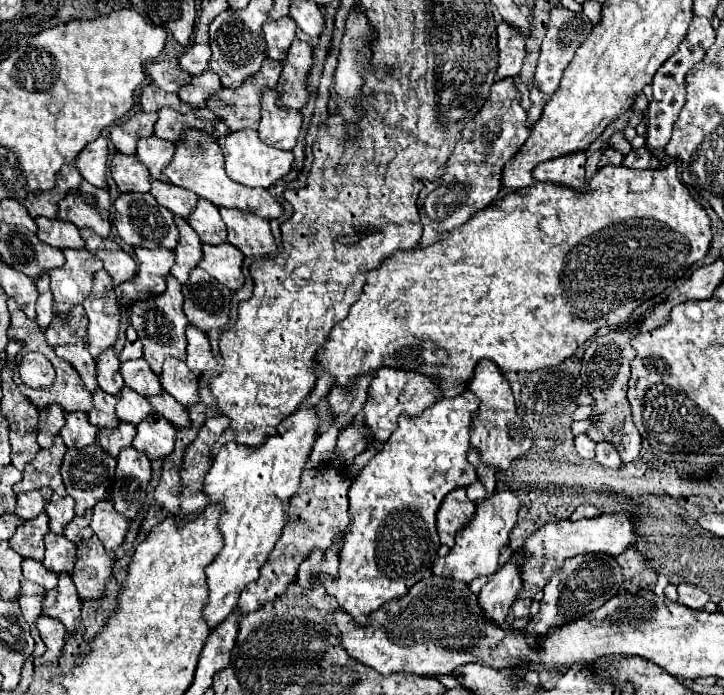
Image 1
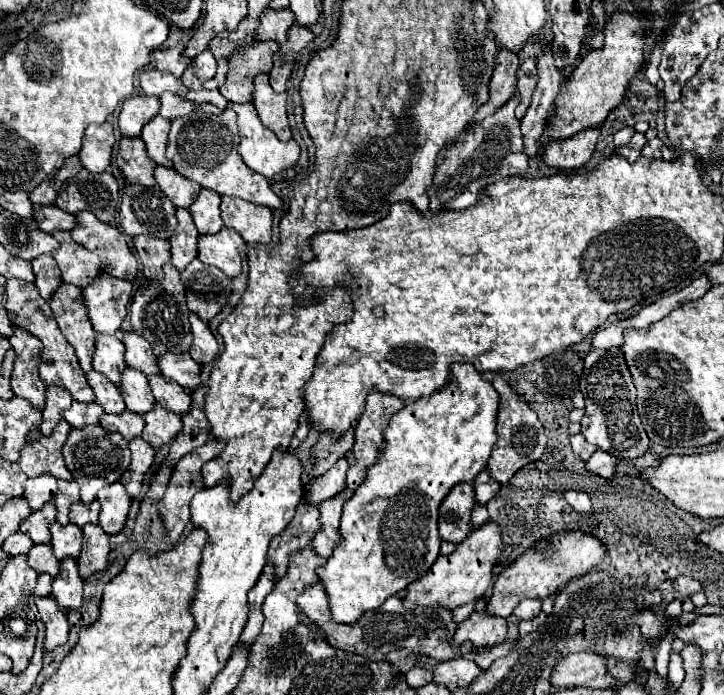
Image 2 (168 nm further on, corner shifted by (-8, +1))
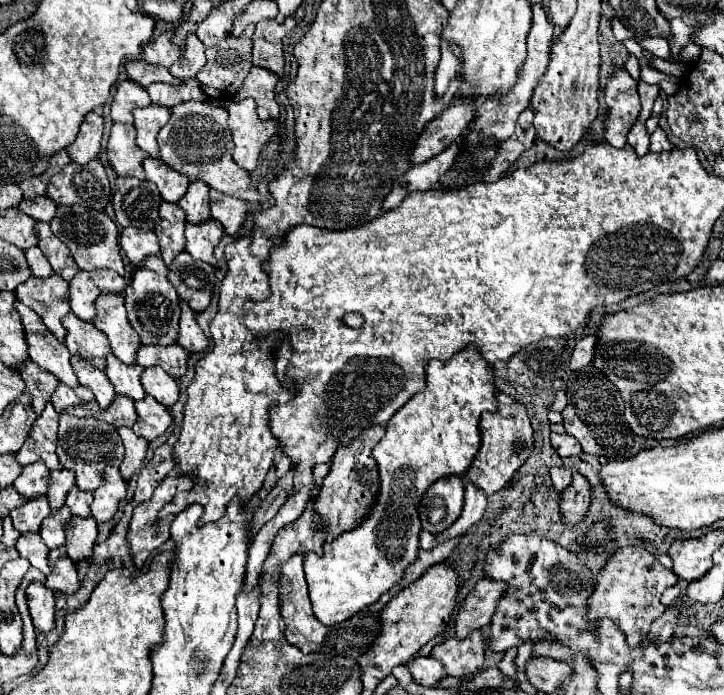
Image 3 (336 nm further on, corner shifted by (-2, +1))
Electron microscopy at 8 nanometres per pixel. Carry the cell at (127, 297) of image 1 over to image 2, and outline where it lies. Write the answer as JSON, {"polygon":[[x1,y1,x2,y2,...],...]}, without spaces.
{"polygon":[[136,236,134,238,134,250,138,252,138,258,144,266,144,276,150,280,156,278,162,270,162,264,166,264,170,260,168,240]]}

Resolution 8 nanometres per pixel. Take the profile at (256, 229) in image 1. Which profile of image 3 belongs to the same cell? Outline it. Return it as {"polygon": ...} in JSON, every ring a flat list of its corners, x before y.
{"polygon":[[210,190,210,212,212,212,212,218,218,220,226,234,234,236,238,234,238,230,242,228,244,220,246,220,246,214,254,208,254,204,250,202,244,202,244,200,236,200,232,196,226,196,222,192,216,192,216,190]]}

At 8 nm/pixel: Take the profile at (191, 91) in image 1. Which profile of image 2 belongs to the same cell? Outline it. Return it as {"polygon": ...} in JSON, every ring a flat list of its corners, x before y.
{"polygon":[[204,50,204,52,200,52,192,60,192,64,182,74,182,84,186,88,200,90,206,80,214,78,214,74,216,74,216,60,214,60,214,56,212,56,210,50]]}

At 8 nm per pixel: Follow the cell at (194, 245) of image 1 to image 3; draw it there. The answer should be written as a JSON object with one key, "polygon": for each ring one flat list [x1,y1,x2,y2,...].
{"polygon":[[162,202,160,204,160,222,156,224,154,232,158,236,160,256,166,262,166,266,170,266,170,262,186,248,184,228,186,228,186,220,184,220,184,212,180,210,180,206]]}

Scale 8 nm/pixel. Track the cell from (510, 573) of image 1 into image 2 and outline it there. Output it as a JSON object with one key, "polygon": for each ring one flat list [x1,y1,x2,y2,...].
{"polygon":[[486,610,472,612,472,616,462,622,452,636,452,646,462,648,464,642,470,642,474,650,486,650,496,644,502,644,506,638,506,620,490,618]]}

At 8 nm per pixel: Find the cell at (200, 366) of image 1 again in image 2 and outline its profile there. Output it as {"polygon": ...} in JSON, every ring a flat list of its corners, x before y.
{"polygon":[[190,314,190,324,192,324,192,336,194,336,190,346,190,356,200,364,212,362,218,354,218,342,214,334,210,332,208,324,202,322,196,314]]}

